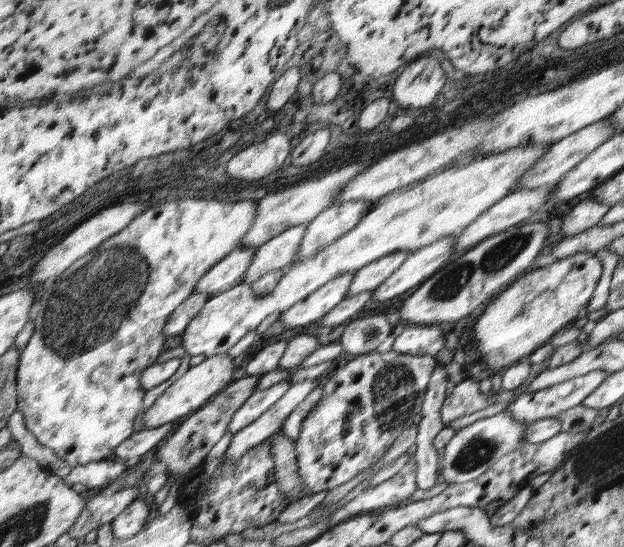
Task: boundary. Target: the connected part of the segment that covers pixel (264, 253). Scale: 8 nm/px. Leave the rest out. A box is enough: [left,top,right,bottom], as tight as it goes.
[243,223,308,285]

